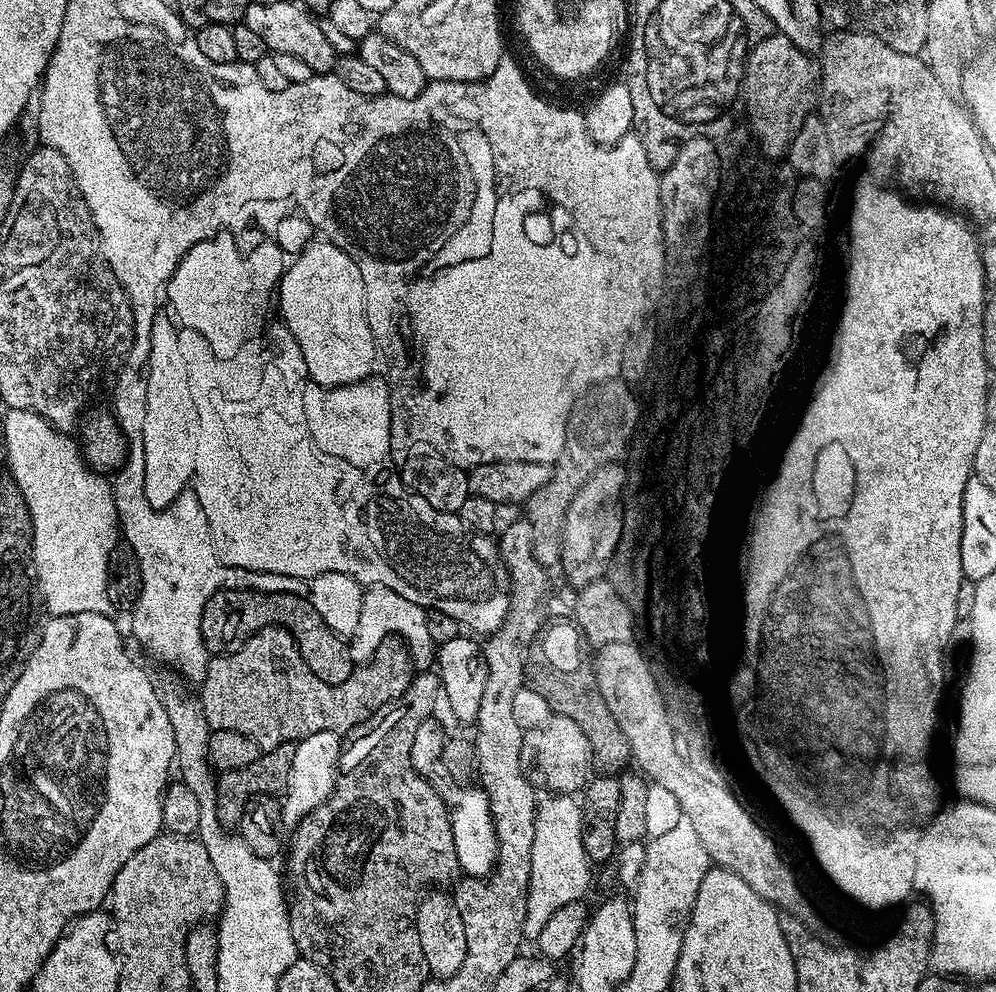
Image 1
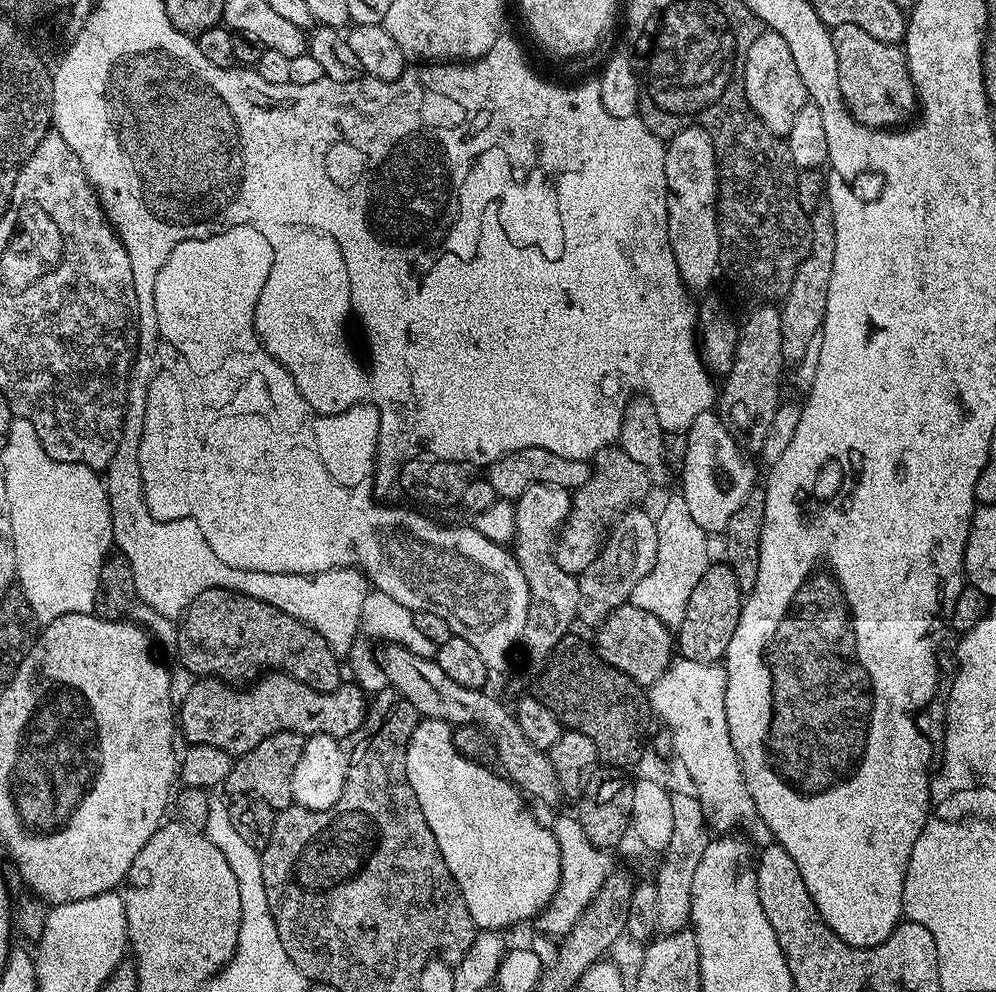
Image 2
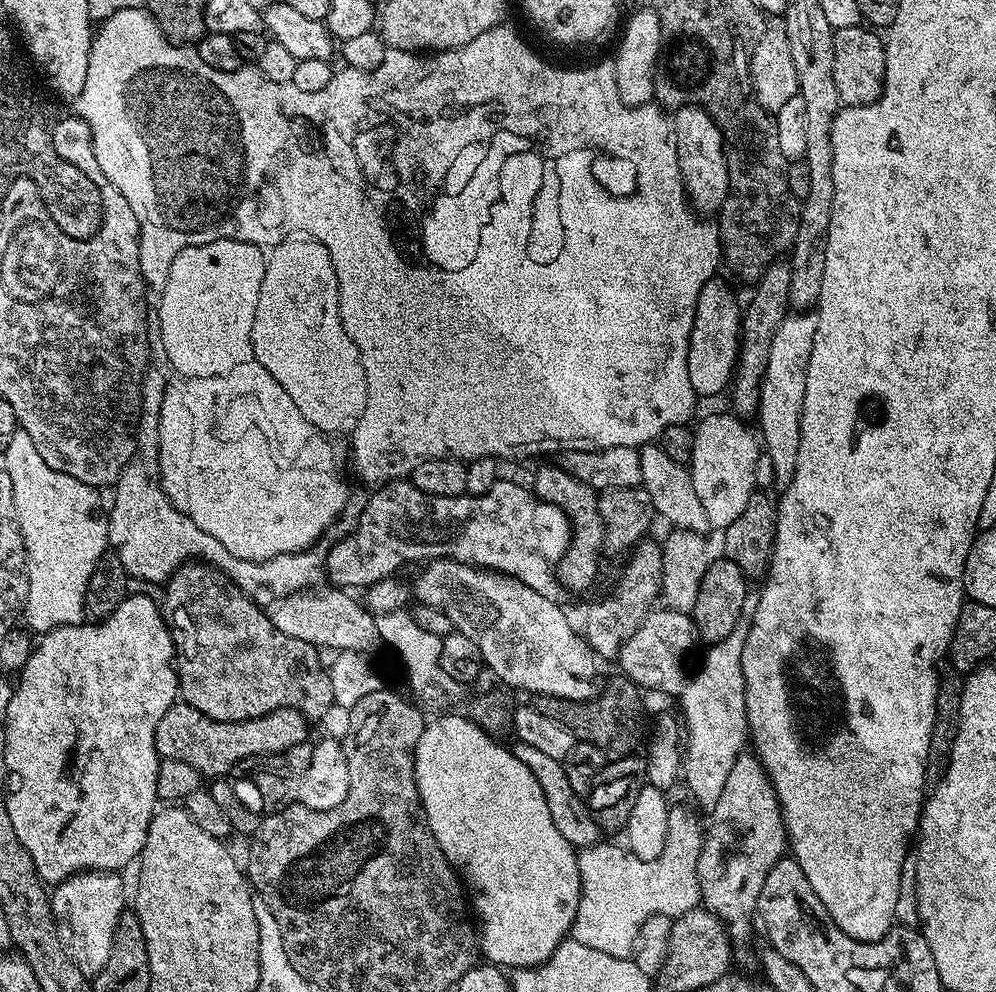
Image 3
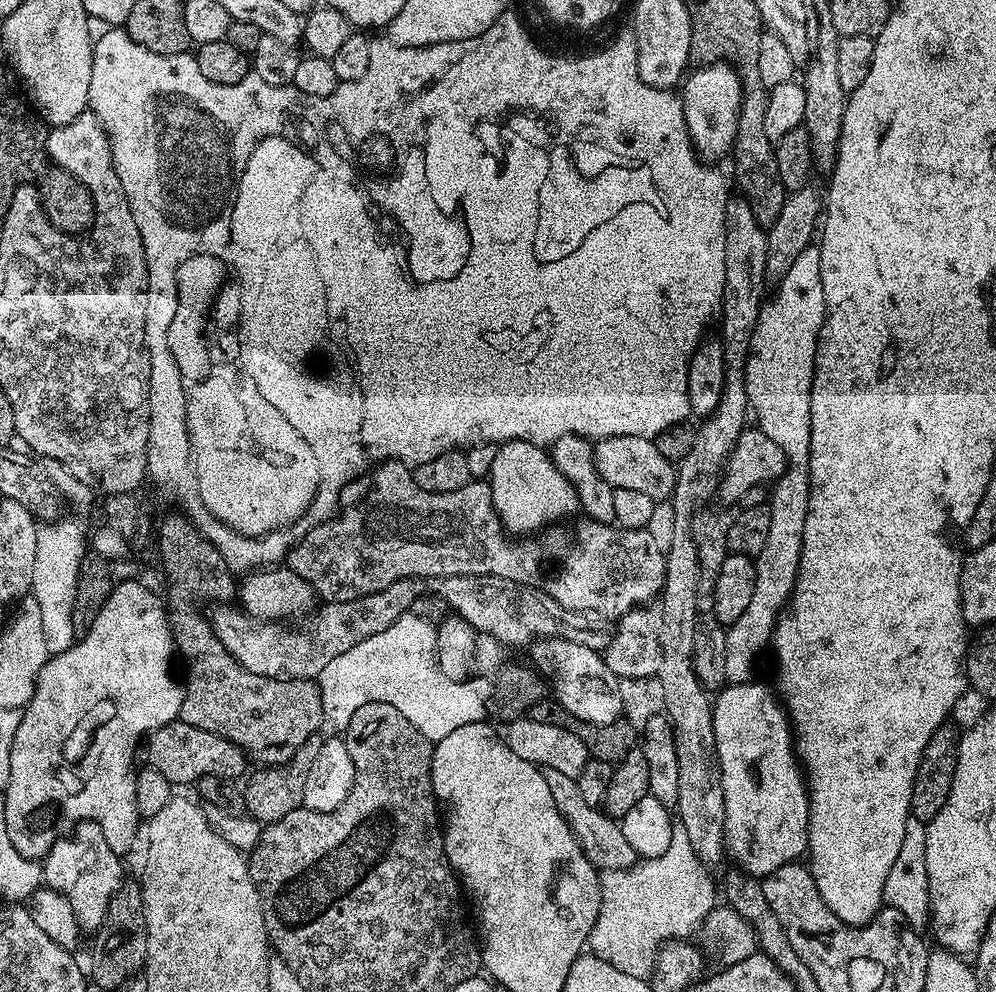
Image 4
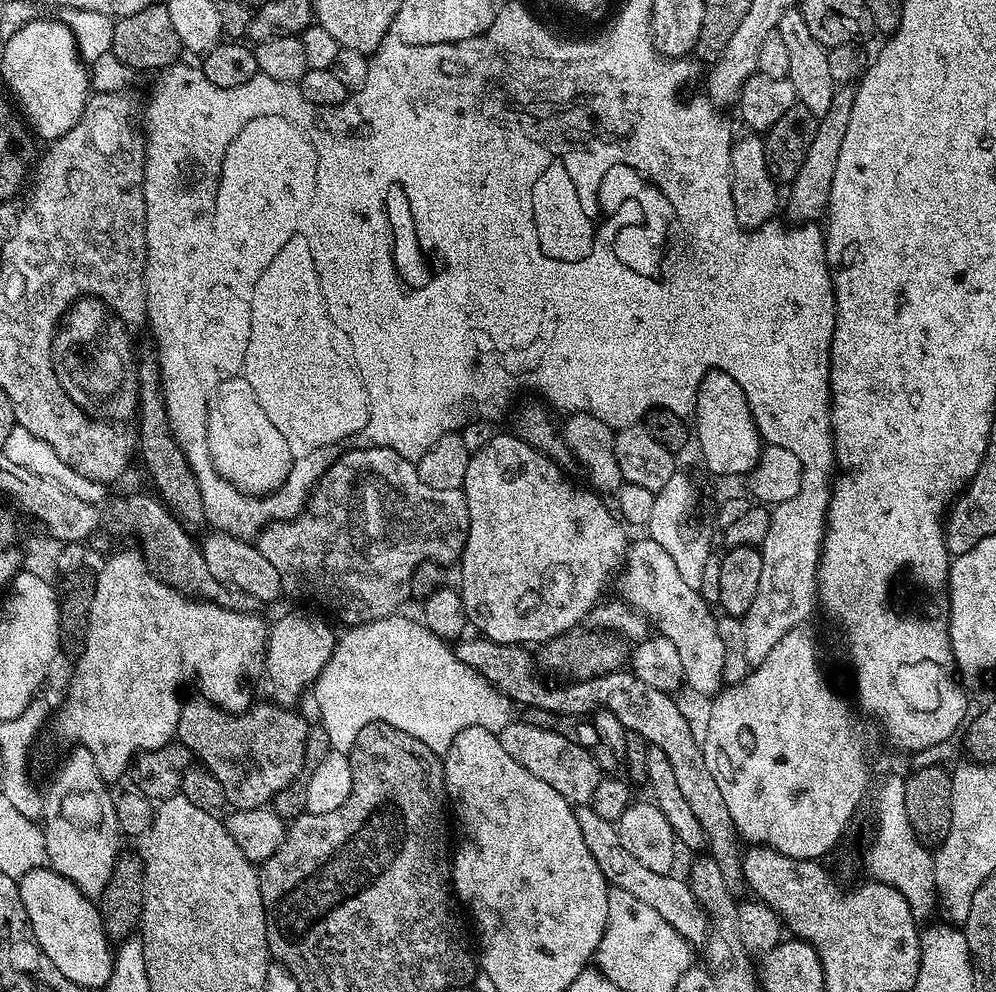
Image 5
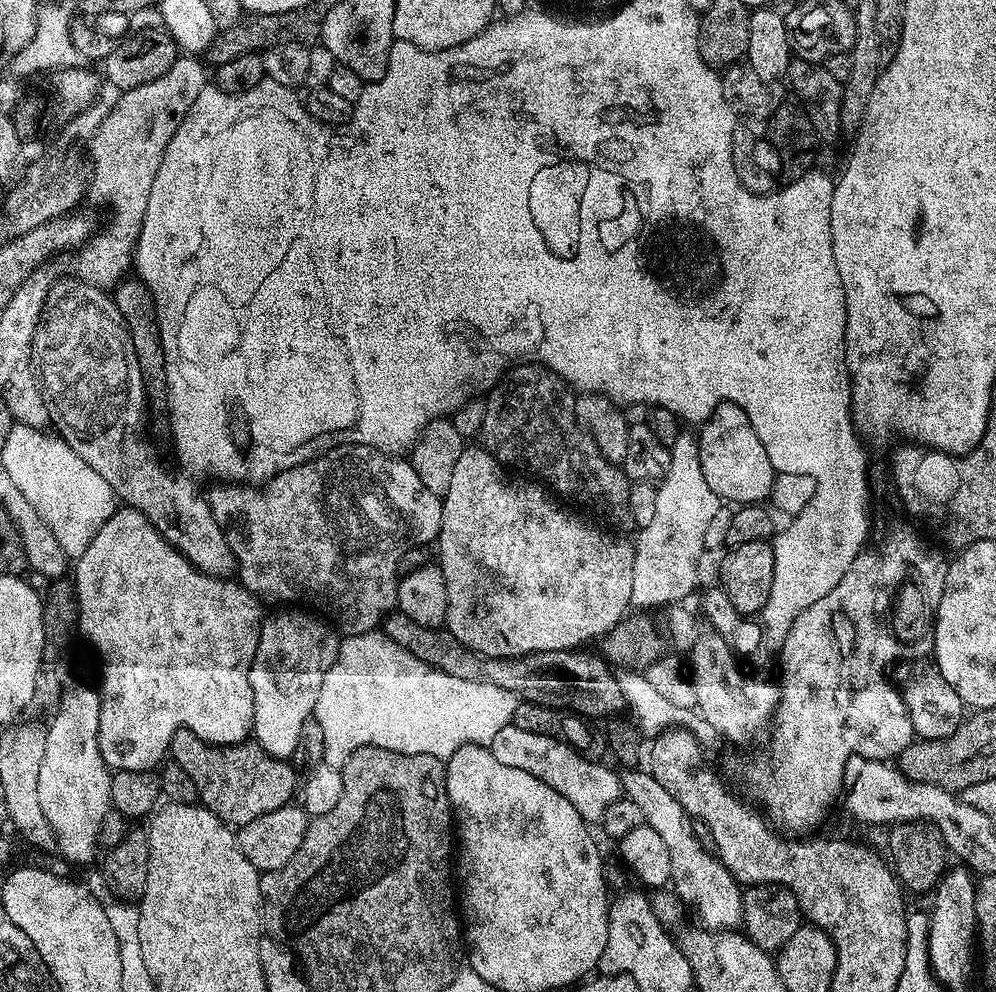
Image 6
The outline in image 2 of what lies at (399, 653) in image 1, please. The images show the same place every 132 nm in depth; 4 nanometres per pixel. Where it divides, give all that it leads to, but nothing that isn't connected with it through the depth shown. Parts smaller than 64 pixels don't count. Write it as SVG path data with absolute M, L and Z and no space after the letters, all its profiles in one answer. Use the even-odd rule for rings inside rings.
M272 670L248 687L252 686L245 692L227 692L224 689L227 687L217 686L208 678L196 682L178 704L179 735L181 732L188 744L205 744L223 752L243 754L279 732L296 732L305 738L345 738L365 727L369 711L364 701L366 692L355 683L344 682L332 692L319 692L298 682L289 673Z

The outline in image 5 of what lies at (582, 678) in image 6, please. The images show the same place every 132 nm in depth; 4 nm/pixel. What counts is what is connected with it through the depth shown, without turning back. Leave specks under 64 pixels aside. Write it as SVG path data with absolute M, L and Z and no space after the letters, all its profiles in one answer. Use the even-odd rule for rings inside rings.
M464 638L455 645L456 657L467 668L472 668L482 678L486 678L500 691L501 696L507 696L513 705L524 708L541 708L557 712L559 716L584 718L597 708L603 708L622 722L628 732L638 734L648 741L649 745L657 747L670 758L671 769L678 782L678 790L686 798L691 813L698 818L702 828L707 855L718 862L718 871L726 878L726 886L733 890L745 887L744 871L742 870L742 837L734 826L734 818L730 818L730 809L718 791L718 782L714 782L714 774L706 766L703 743L692 733L692 724L684 717L684 712L675 704L673 697L662 690L654 690L654 686L646 686L630 670L621 670L602 674L598 678L564 682L560 688L551 688L545 677L538 671L534 656L527 647L519 644L503 644L483 638L468 640ZM536 671L538 673L536 673ZM540 676L541 677L540 677ZM589 712L589 714L587 713Z

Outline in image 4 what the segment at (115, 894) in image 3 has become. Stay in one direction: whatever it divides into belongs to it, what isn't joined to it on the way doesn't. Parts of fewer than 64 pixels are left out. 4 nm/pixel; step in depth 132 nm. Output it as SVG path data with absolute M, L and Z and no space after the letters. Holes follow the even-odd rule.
M85 822L77 824L71 829L70 834L54 842L48 855L43 857L43 883L60 892L70 902L70 910L74 910L74 918L78 918L78 926L85 933L95 934L102 926L102 918L106 914L106 906L110 906L110 898L118 890L118 886L125 879L126 873L120 865L121 857L114 850L110 850L110 842L104 836L104 832L97 824Z

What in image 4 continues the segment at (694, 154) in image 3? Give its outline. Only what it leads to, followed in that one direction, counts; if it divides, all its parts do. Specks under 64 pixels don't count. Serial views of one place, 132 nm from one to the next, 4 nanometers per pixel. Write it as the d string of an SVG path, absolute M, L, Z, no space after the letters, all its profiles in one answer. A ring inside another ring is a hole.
M717 62L697 69L697 72L689 71L682 84L686 130L692 139L692 147L705 161L720 162L716 160L722 159L727 152L729 155L736 143L744 88L740 84L739 71L731 63Z

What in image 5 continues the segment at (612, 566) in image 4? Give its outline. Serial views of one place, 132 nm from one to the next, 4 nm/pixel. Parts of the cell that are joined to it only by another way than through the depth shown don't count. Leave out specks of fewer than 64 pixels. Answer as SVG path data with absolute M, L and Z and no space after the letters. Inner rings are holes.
M650 538L644 540L633 539L626 551L626 563L623 565L620 576L619 599L631 608L641 612L650 621L659 635L665 636L678 650L678 658L682 658L682 670L684 671L684 684L692 687L694 691L711 697L721 691L722 688L722 638L718 638L718 626L713 609L700 597L699 591L686 582L682 582L682 574L678 574L678 566L674 566L674 558L658 546Z

